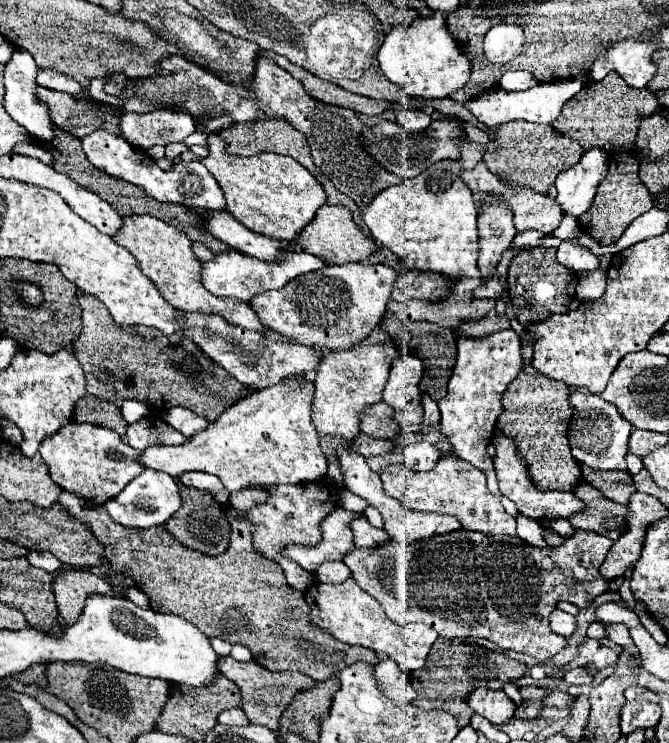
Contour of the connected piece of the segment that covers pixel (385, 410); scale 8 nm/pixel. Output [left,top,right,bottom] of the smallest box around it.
[360,402,398,440]

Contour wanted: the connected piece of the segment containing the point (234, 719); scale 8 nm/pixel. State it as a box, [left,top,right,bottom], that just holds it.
[218,708,248,726]

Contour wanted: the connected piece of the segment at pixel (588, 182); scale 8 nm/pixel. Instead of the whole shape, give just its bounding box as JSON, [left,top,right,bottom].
[556,148,608,216]

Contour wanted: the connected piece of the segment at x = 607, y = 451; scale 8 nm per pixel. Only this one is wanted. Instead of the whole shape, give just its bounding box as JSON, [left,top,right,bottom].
[568,392,632,470]

